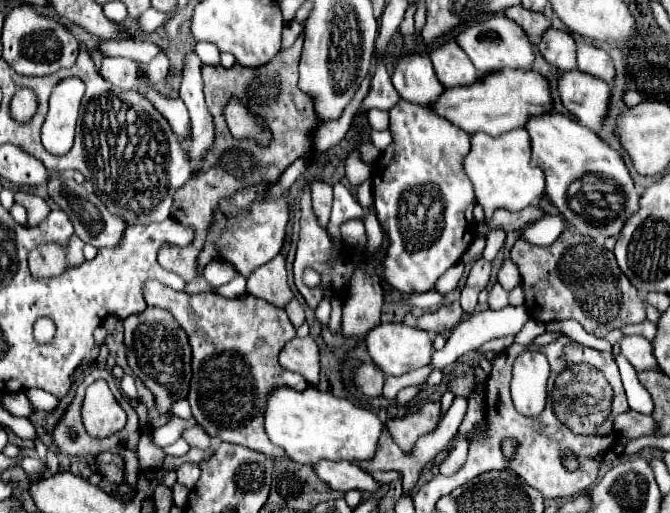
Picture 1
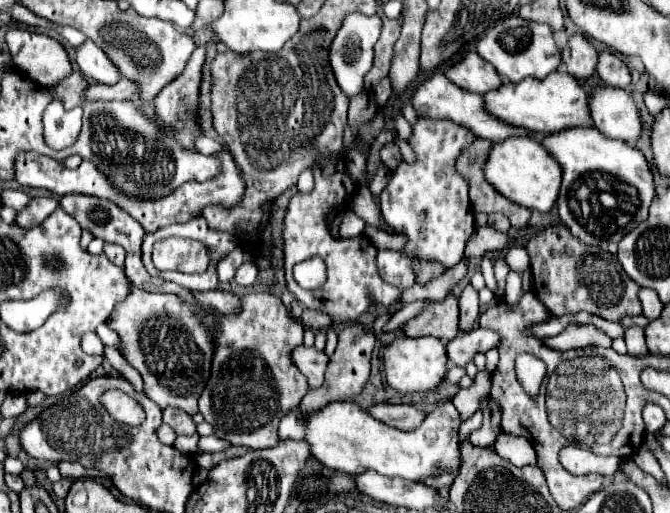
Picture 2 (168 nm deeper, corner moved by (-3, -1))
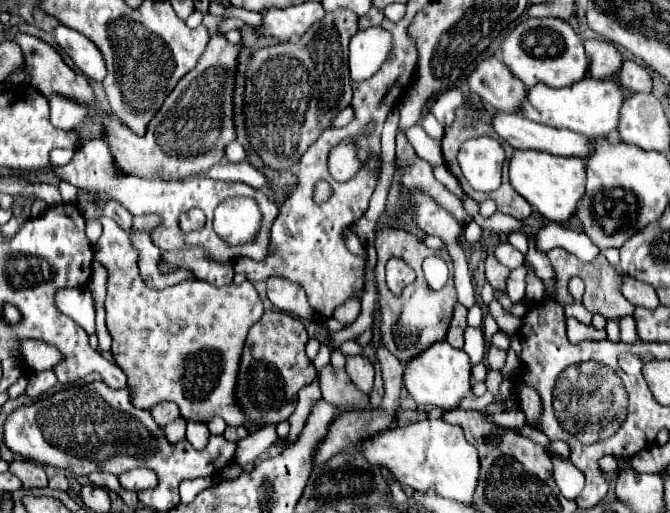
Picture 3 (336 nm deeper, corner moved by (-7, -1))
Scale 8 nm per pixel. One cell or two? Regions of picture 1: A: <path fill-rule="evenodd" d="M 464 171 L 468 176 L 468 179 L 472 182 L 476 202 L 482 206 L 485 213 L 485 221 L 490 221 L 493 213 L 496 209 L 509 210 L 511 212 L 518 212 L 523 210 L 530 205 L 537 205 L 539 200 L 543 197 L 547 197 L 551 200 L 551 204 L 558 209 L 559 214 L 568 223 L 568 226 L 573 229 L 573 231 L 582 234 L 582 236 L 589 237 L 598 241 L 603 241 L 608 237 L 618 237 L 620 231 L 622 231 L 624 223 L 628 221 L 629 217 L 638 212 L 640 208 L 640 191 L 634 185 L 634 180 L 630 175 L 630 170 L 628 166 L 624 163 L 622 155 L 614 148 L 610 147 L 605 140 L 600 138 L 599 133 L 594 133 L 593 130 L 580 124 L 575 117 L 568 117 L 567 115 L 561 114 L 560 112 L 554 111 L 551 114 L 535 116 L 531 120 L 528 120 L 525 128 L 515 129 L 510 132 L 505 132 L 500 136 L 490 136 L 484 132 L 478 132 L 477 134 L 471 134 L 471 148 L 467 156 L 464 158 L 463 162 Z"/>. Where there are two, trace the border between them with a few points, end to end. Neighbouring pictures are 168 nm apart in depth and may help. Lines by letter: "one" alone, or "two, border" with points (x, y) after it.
A: two, border (525, 128), (530, 141), (530, 161), (541, 170), (544, 176), (545, 196)

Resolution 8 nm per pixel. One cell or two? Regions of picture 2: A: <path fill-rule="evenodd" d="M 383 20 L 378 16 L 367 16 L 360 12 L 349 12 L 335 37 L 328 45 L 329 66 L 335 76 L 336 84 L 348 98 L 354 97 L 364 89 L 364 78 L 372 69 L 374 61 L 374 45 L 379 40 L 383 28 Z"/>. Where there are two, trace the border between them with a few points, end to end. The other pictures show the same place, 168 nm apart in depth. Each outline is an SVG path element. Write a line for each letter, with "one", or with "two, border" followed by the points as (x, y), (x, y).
A: one

